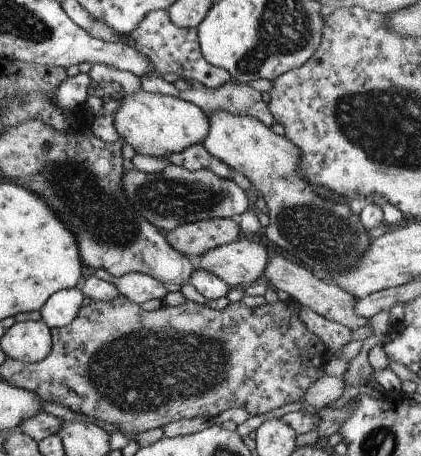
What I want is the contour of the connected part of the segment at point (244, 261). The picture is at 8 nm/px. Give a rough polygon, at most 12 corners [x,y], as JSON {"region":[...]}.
{"region":[[243,235],[201,255],[200,269],[227,286],[263,276],[268,255]]}

